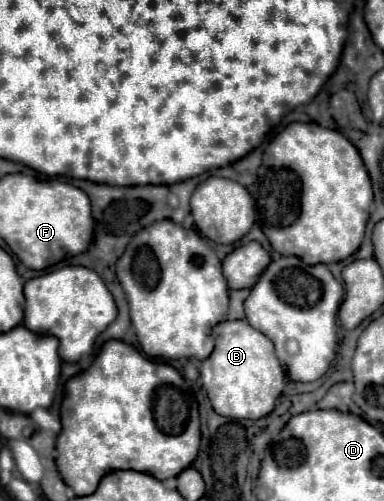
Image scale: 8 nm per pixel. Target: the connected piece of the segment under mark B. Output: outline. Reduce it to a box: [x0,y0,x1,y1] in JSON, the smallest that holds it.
[201,320,285,420]

